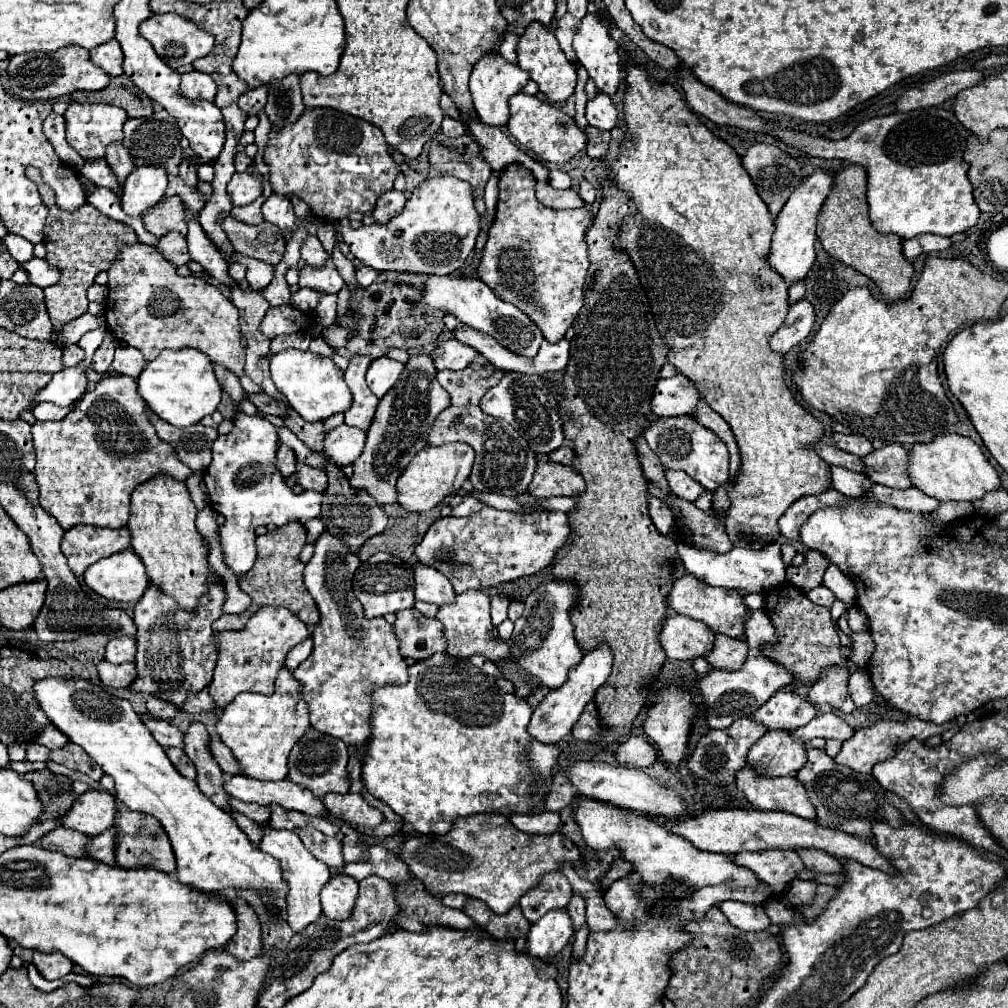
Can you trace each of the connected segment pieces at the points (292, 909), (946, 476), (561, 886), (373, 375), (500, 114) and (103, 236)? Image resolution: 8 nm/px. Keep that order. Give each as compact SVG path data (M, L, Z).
M267 824L263 828L263 840L261 840L261 850L271 854L273 858L279 860L279 866L283 870L283 878L287 878L287 924L291 926L293 932L303 932L311 922L317 922L321 916L321 902L319 902L319 892L331 878L331 870L319 862L309 850L303 846L299 836L289 830L271 830Z
M941 434L931 442L919 442L909 448L909 466L907 476L911 484L923 494L937 500L965 500L975 502L987 492L999 488L997 470L987 462L987 456L981 448L961 434Z
M559 872L559 874L543 874L543 882L527 890L527 894L523 894L519 904L525 918L529 922L537 922L549 910L565 908L569 900L571 900L571 884Z
M377 358L367 368L367 386L377 398L383 398L385 392L397 382L399 374L403 372L403 364L393 358Z
M501 54L497 56L483 56L473 72L471 72L471 82L469 82L469 88L471 88L471 96L473 96L473 106L477 110L477 116L479 116L479 122L485 124L485 126L503 126L507 124L509 120L509 104L507 100L521 92L523 86L527 84L529 80L529 74L525 70L521 70L519 66L515 64L509 64L501 58Z
M85 202L79 210L67 214L57 206L49 208L45 222L43 244L47 248L45 260L61 270L61 278L55 286L45 288L45 304L53 326L59 330L63 324L75 320L87 312L87 288L94 284L95 276L111 266L123 246L135 244L137 234L133 228L115 222Z

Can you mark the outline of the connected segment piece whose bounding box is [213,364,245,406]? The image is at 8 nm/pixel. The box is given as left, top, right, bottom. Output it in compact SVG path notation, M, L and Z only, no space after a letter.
M213 364L213 370L215 370L215 376L217 376L221 388L223 388L223 390L235 400L235 404L239 406L241 398L245 396L245 390L243 390L241 384L239 384L239 378L237 378L233 372L229 372L225 366L221 366L221 364Z

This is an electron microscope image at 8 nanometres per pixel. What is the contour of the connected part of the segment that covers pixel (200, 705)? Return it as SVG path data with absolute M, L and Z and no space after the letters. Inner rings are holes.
M203 688L199 694L193 694L191 698L187 698L187 702L183 702L183 712L189 712L189 714L209 712L209 710L215 710L215 704L213 704L207 688Z

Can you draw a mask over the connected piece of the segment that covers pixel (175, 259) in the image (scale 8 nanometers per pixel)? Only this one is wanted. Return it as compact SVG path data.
M169 232L169 234L161 236L157 250L169 262L173 262L175 266L191 262L191 256L189 256L189 250L187 250L187 238L183 234L179 234L179 232Z

